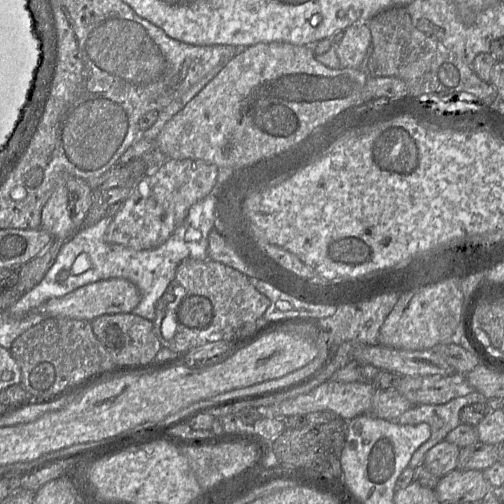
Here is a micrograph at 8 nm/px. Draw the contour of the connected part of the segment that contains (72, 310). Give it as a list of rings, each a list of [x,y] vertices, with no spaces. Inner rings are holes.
[[[110,278],[81,286],[69,294],[45,301],[37,310],[46,318],[61,317],[86,321],[107,314],[130,313],[141,300],[139,289],[124,278]]]

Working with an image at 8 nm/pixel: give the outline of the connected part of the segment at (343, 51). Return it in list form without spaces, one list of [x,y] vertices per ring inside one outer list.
[[[354,23],[346,28],[336,49],[341,68],[360,69],[371,45],[371,39],[367,23]]]

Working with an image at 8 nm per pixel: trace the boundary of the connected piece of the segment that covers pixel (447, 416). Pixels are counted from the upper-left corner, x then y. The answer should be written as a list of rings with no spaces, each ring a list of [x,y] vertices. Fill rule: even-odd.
[[[477,391],[466,396],[456,397],[445,404],[419,404],[399,416],[397,422],[402,425],[426,423],[430,426],[430,438],[412,455],[408,466],[416,468],[423,464],[426,453],[436,444],[445,440],[447,434],[460,424],[460,410],[475,403],[486,403],[487,399]]]

